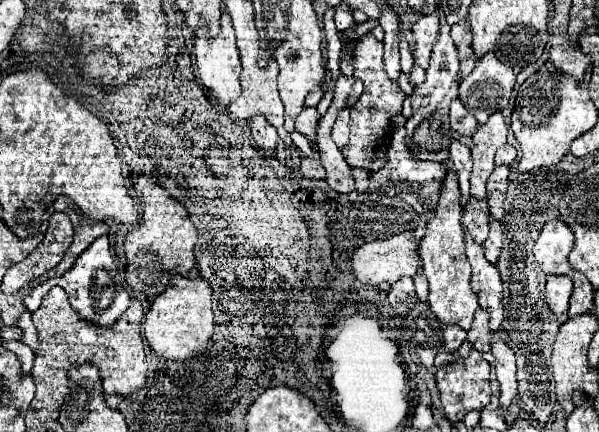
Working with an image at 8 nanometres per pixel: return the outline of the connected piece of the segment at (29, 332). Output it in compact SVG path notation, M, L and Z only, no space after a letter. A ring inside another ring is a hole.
M25 312L23 318L19 318L19 324L17 324L17 326L23 330L21 342L28 345L33 352L37 352L39 338L37 338L37 328L35 328L35 324L31 322L31 312Z

